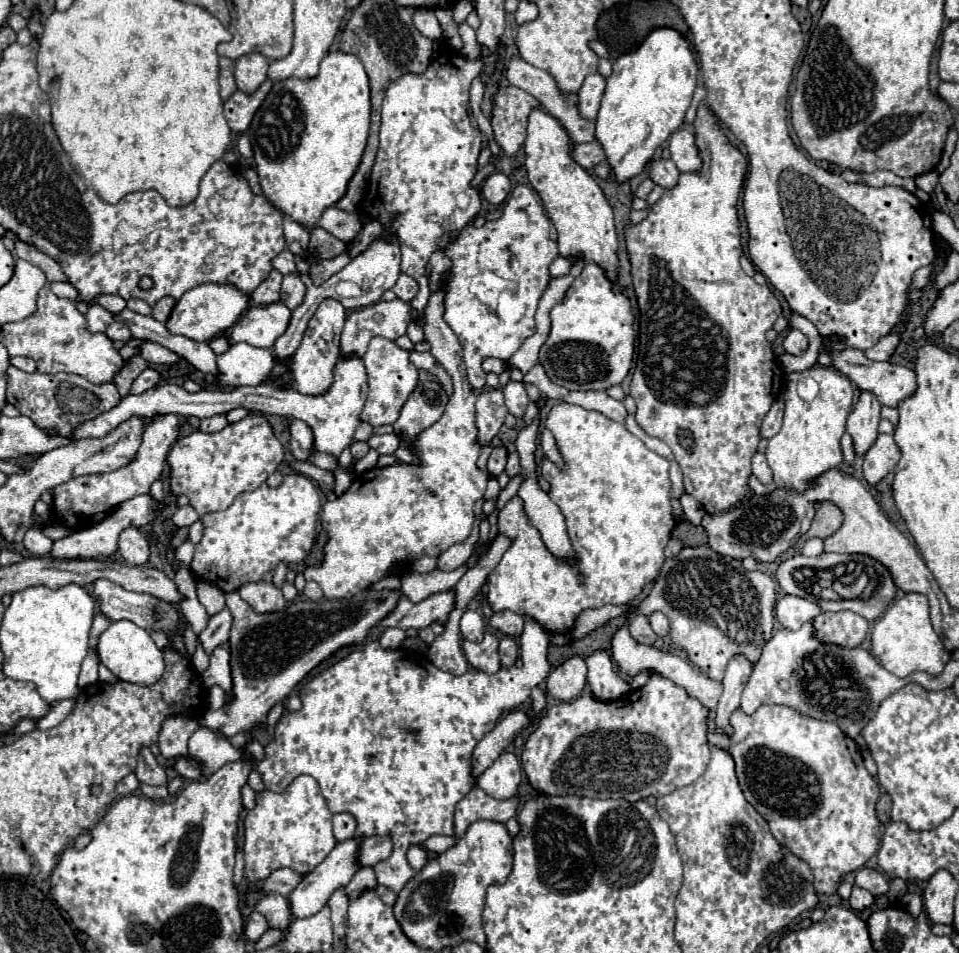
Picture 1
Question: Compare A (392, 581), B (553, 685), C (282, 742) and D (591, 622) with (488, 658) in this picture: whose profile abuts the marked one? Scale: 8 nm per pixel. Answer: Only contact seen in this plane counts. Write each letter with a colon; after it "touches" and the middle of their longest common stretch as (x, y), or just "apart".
A: apart
B: apart
C: touches (485, 671)
D: apart

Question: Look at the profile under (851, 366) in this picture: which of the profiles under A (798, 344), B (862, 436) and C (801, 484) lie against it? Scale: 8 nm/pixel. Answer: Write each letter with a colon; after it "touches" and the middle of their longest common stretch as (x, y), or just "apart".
A: apart
B: touches (874, 395)
C: touches (845, 375)

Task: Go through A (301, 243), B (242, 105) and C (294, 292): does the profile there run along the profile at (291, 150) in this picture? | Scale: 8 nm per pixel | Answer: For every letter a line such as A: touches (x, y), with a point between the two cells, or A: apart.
A: touches (292, 220)
B: touches (258, 108)
C: apart

